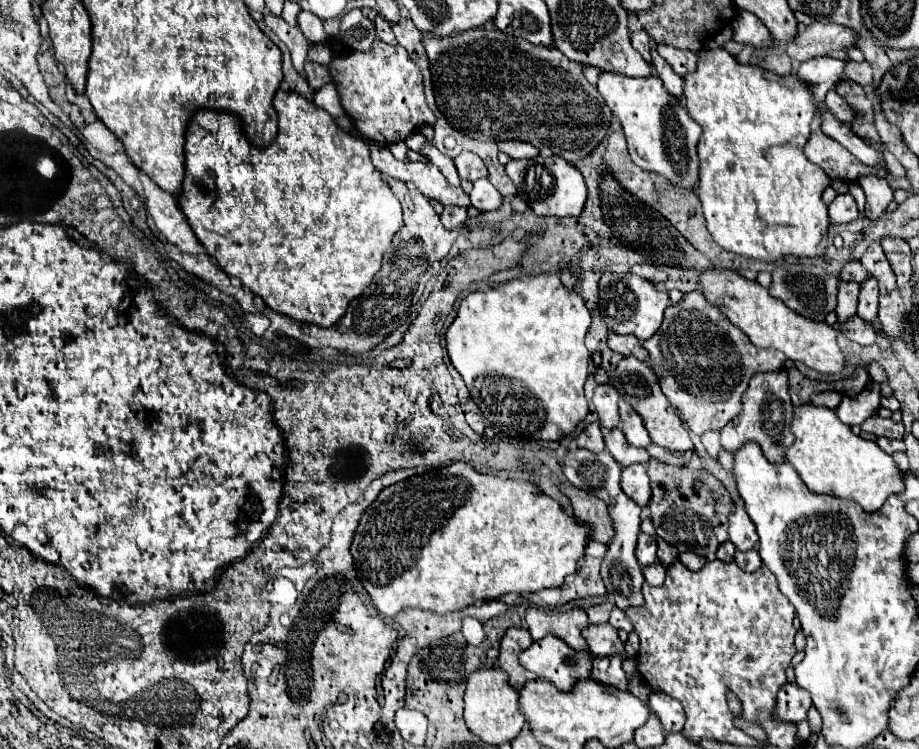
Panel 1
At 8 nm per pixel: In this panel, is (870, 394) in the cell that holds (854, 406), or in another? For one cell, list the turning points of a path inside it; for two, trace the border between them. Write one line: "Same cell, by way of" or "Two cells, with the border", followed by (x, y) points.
Same cell, by way of (864, 404)

